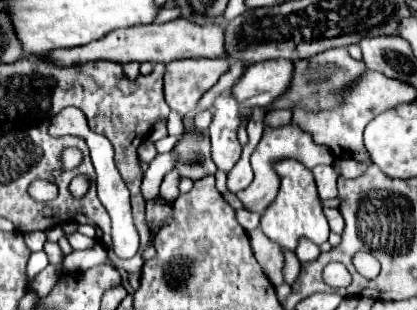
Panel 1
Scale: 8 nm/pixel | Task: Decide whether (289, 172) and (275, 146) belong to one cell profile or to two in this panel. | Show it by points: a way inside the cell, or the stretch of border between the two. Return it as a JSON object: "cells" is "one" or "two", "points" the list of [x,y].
{"cells":"two","points":[[262,214],[276,198],[279,186],[281,185],[280,176],[276,173],[276,163],[283,160],[296,160],[312,170]]}

